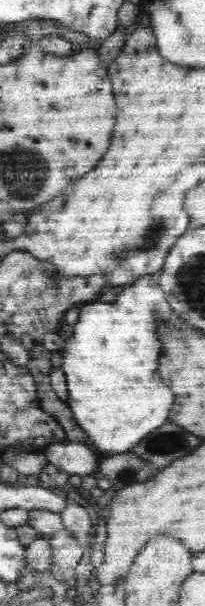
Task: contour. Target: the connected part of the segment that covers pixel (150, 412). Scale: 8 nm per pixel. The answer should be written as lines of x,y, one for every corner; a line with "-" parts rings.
156,274
154,276
142,276
138,278
130,288
126,286
126,290
122,294
118,295
118,300
114,304
104,304
104,302
91,302
88,306
83,306
80,310
80,316
78,323
73,326
73,334
70,338
65,340
65,347
62,348
62,365
61,369
64,371
67,389
68,399
66,401
67,406
70,407
73,416
77,420
78,426
86,433
88,443
90,447
102,457
131,453
132,448
146,436
150,434
152,430
160,428
162,424
166,424
166,420
170,418
170,410
172,410
172,404
174,404
174,394
170,392
168,386
164,386
164,382
160,380
160,376
156,374
156,368
158,368
158,358
160,358
160,340
156,338
156,320
154,320
154,314
162,314
164,318
170,318
172,316
172,310
166,302
166,296
162,292
163,288
158,284
158,278

